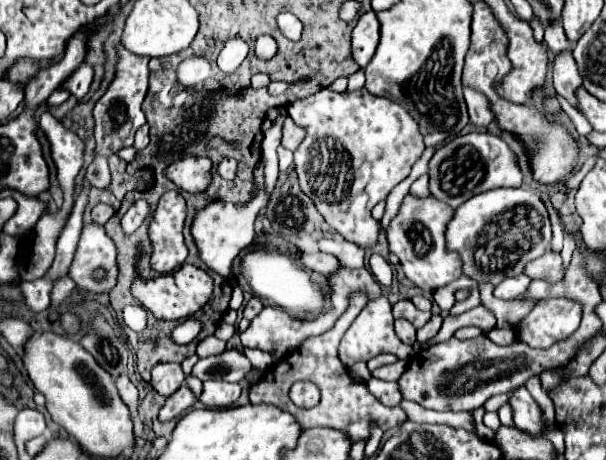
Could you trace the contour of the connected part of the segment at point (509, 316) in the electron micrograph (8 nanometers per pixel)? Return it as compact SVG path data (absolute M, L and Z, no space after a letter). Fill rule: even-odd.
M479 284L481 304L489 308L497 318L497 328L511 328L523 316L527 316L535 304L535 300L499 300L493 296L494 287L491 284Z

